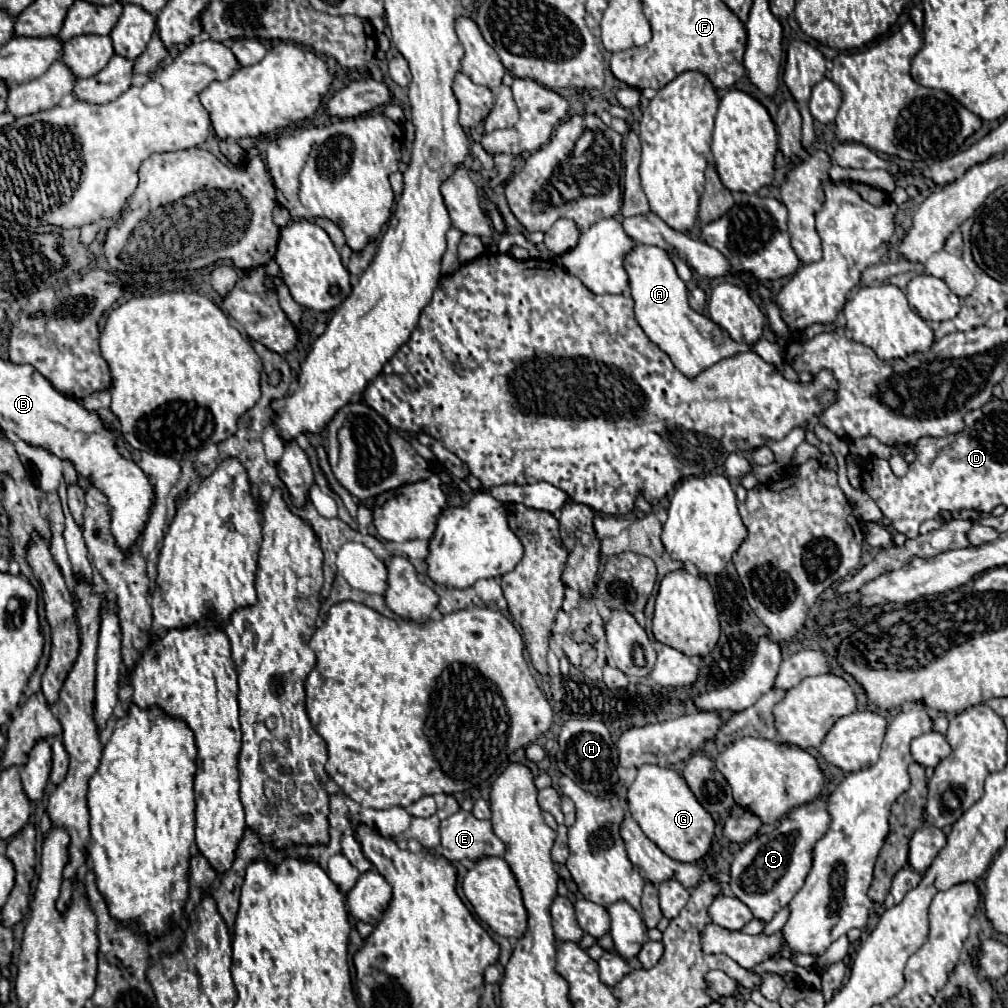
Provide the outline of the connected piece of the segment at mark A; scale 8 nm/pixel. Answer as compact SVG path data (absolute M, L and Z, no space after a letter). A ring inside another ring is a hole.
M635 244L633 250L625 256L623 266L629 274L629 288L635 300L635 318L639 326L649 336L649 340L653 340L663 352L671 356L673 364L685 376L693 378L703 368L713 366L715 362L729 358L733 354L749 350L745 344L737 344L729 336L723 336L721 344L715 344L711 336L713 336L713 330L719 330L719 328L713 326L713 322L707 316L689 308L685 282L677 276L675 266L665 250L657 246Z

